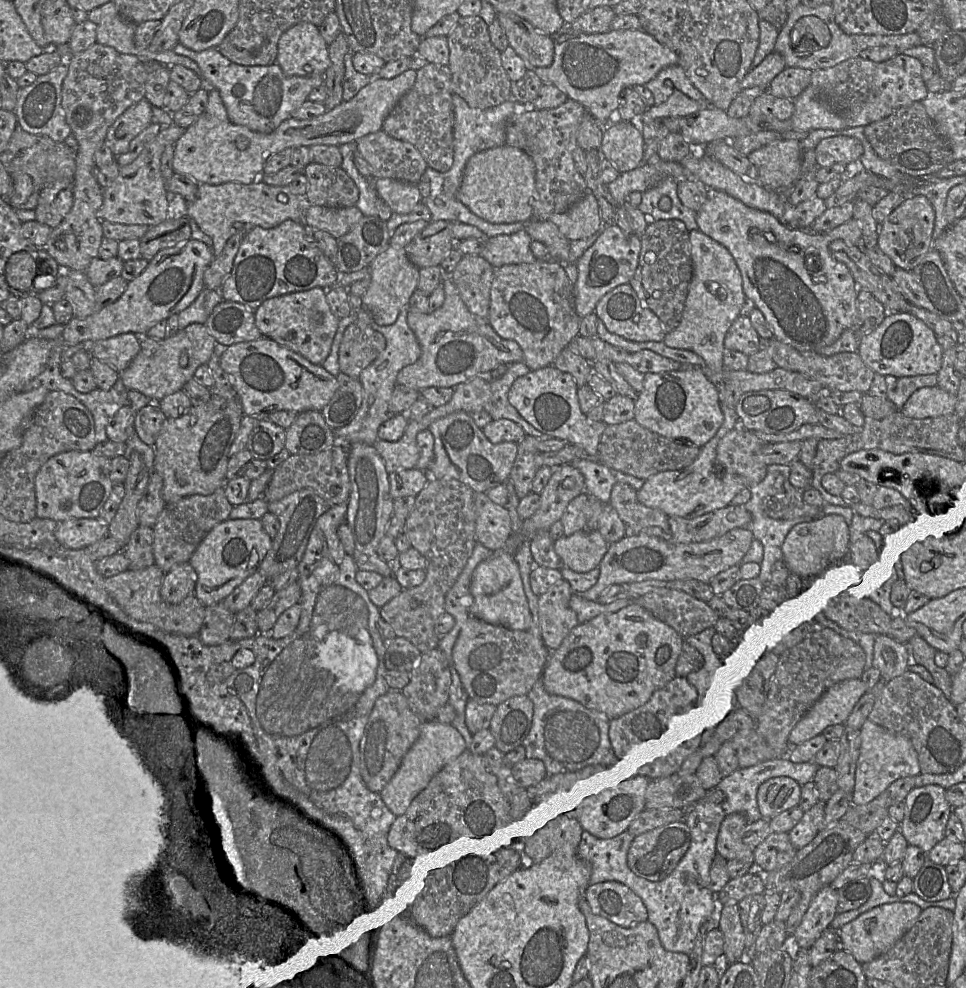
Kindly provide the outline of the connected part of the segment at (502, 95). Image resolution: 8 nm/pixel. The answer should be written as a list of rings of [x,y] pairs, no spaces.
[[[480,16],[459,18],[447,36],[448,68],[451,72],[452,94],[463,98],[471,108],[489,109],[512,99],[512,82],[501,62],[501,52],[491,43],[488,25]]]

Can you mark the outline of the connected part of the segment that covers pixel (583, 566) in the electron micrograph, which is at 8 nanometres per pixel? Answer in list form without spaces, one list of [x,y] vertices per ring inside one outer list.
[[[581,530],[554,541],[554,550],[563,568],[578,573],[589,572],[599,566],[609,543],[597,530]]]

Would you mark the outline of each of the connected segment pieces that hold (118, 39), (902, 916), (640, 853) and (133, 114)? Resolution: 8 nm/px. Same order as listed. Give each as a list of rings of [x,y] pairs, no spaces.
[[[109,1],[88,12],[88,19],[96,24],[96,41],[110,46],[123,54],[136,56],[142,63],[157,61],[169,69],[173,65],[183,65],[200,76],[200,68],[192,59],[174,53],[172,50],[155,52],[149,48],[139,48],[134,43],[137,24],[124,19],[113,1]]]
[[[910,902],[874,907],[838,930],[839,948],[850,953],[860,964],[870,962],[891,949],[913,926],[921,912],[919,906]]]
[[[685,821],[669,823],[634,837],[627,854],[627,864],[637,876],[649,881],[665,879],[685,855],[691,843],[690,830]]]
[[[143,98],[127,108],[109,127],[104,144],[115,157],[129,149],[130,142],[153,122],[152,105]]]

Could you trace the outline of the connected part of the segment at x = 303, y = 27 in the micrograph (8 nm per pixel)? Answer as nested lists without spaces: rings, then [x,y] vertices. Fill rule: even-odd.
[[[300,22],[279,38],[276,63],[287,76],[324,75],[330,65],[328,45],[317,26]]]

